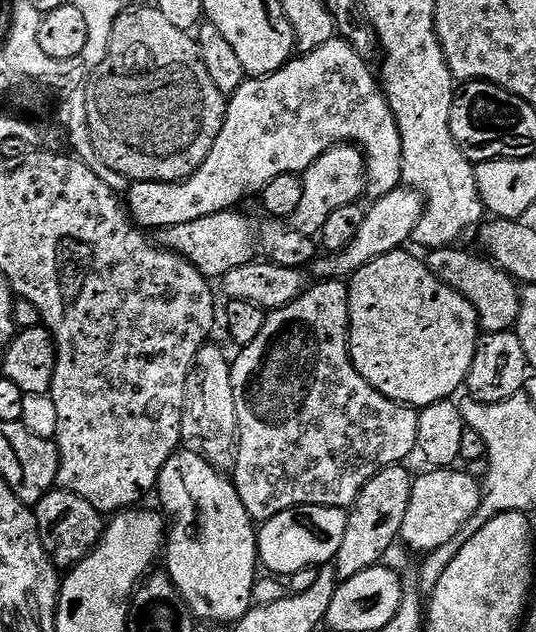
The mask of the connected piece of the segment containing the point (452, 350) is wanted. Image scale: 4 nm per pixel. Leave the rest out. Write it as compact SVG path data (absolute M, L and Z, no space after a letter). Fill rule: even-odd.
M400 250L390 252L373 262L369 262L364 268L357 270L354 276L350 277L347 289L347 305L349 306L349 322L351 323L347 333L347 346L351 350L353 366L359 371L361 378L365 378L365 382L369 382L369 386L373 386L385 398L396 400L399 404L410 404L412 408L422 410L442 400L452 399L456 395L454 392L458 388L460 391L466 385L469 366L473 366L473 354L481 339L479 319L469 301L460 292L450 288L448 284L442 284L430 272L422 259L419 258L418 260L417 257L410 256L407 250Z

